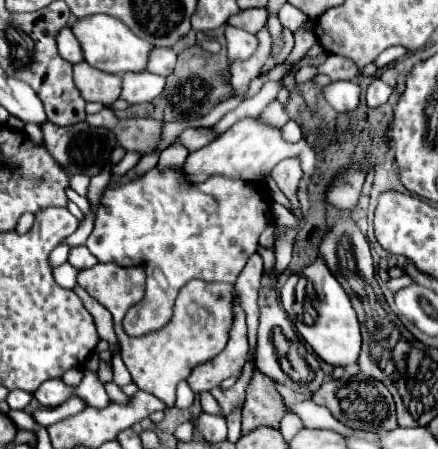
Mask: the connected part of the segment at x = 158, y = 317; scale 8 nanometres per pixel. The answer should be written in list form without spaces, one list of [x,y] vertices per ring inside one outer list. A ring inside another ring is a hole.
[[[158,167],[150,169],[148,173],[144,173],[138,181],[130,181],[126,185],[120,185],[120,187],[114,187],[114,189],[106,189],[104,195],[102,195],[102,205],[98,209],[98,215],[96,215],[96,221],[94,221],[94,229],[86,241],[86,247],[90,249],[90,253],[100,261],[100,263],[116,263],[120,267],[144,267],[146,271],[146,299],[140,301],[138,305],[134,305],[126,317],[124,317],[124,329],[128,335],[144,335],[148,331],[156,331],[160,329],[162,325],[166,325],[172,317],[172,305],[174,305],[174,297],[178,295],[178,289],[190,281],[190,279],[204,279],[204,281],[222,281],[222,283],[236,283],[236,277],[238,273],[244,269],[246,261],[250,259],[250,255],[256,253],[258,249],[258,239],[260,235],[264,233],[264,229],[268,227],[272,219],[272,205],[270,205],[270,199],[264,191],[264,183],[262,181],[244,181],[244,179],[230,179],[230,177],[224,177],[224,175],[212,175],[208,177],[204,183],[188,183],[186,177],[182,175],[182,167],[178,169],[164,169],[160,171]]]

